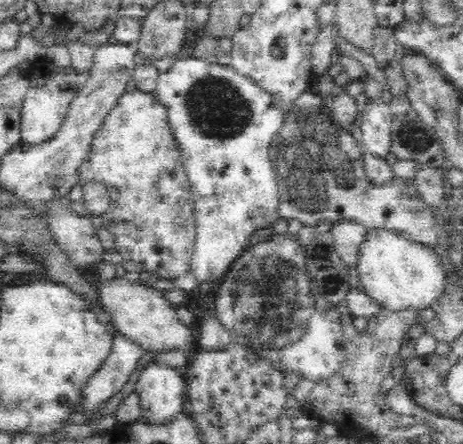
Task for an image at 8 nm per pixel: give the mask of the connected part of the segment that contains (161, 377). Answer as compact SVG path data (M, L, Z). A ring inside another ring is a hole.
M152 360L139 373L135 390L144 409L143 421L159 423L182 409L181 378L173 367Z

